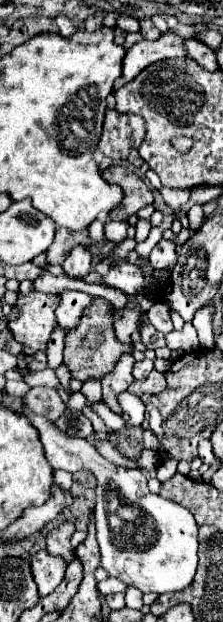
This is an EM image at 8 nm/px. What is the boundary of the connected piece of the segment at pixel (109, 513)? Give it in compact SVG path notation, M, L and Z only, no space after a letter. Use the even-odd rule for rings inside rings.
M23 407L23 415L33 423L33 427L39 431L39 439L45 447L45 457L53 471L63 469L69 473L87 469L97 479L97 505L95 505L95 521L97 521L97 541L101 547L101 567L111 575L121 579L125 585L137 587L141 593L177 593L191 585L195 569L197 569L197 523L185 507L171 503L169 499L163 499L161 495L153 495L147 487L147 477L139 469L125 469L109 463L99 455L99 451L85 439L69 437L63 431L59 431L49 419L35 415Z

